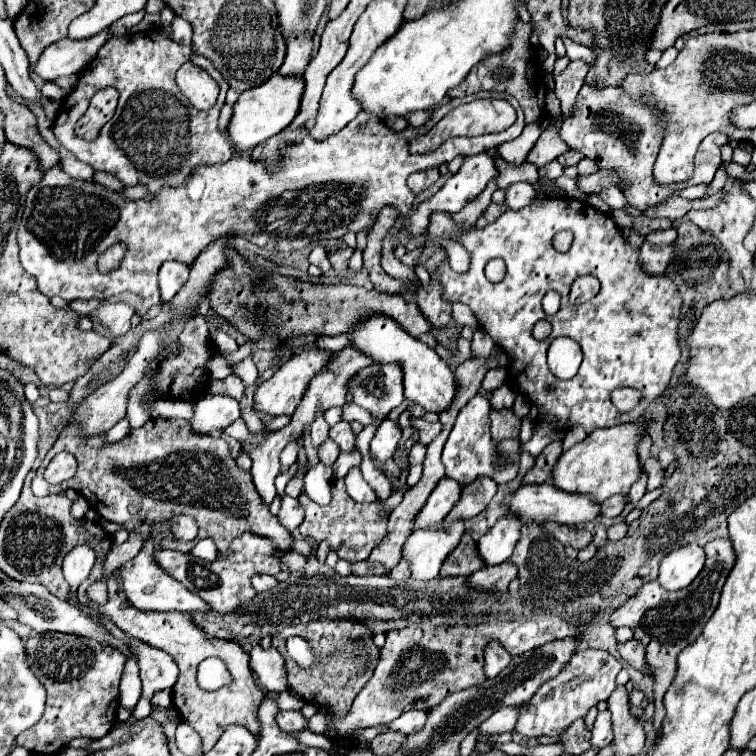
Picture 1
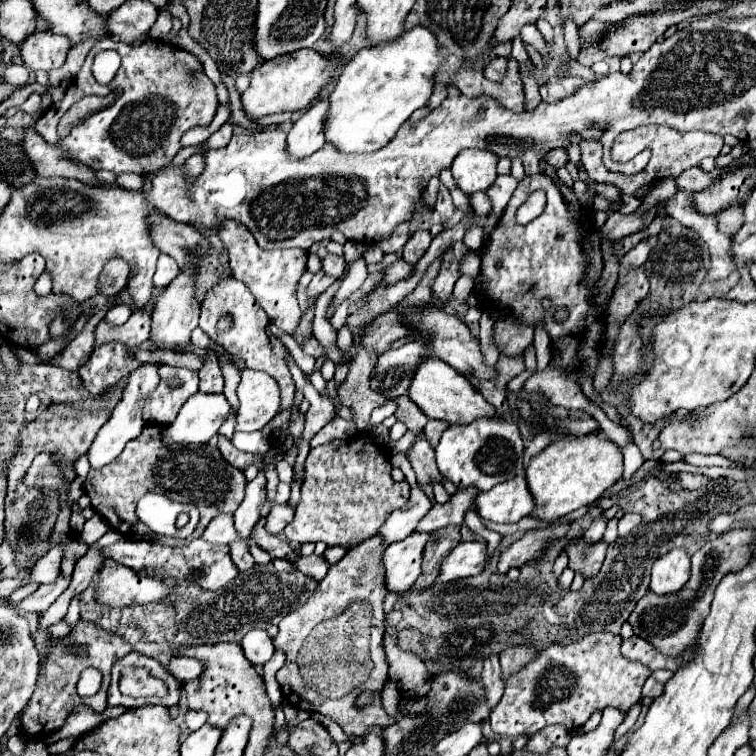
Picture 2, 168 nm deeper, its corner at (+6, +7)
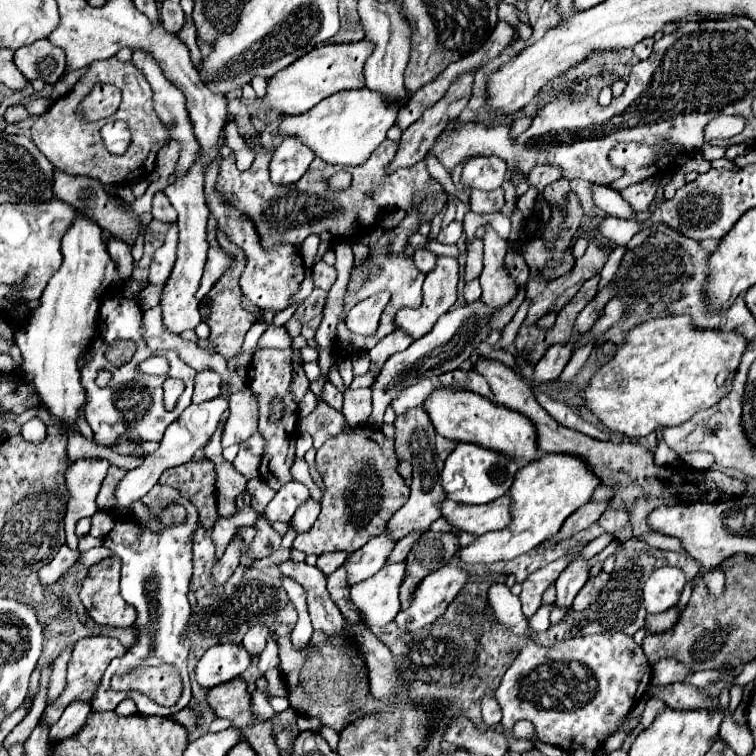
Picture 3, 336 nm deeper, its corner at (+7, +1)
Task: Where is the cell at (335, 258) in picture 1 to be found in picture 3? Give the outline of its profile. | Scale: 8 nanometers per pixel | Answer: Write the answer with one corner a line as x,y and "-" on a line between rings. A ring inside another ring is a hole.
320,259
320,261
316,261
314,267
312,267
312,275
314,275
314,285
320,287
320,289
324,289
324,291
328,291
328,289
332,287
332,283
336,281
336,275
338,275
338,273
336,273
334,267
326,265
326,263

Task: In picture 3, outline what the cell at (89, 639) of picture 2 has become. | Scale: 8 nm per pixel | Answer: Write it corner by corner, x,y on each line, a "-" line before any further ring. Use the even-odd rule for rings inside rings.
84,637
84,639
80,639
76,645
74,645
74,651
72,651
72,657
70,657
70,661
68,661
68,681
66,681
66,687
64,687
64,691
62,691
62,695
54,701
54,703
50,703
46,709
44,709
44,713
42,713
42,721
48,725
48,727
52,727
58,719
60,719
60,715
62,715
62,711
72,703
72,701
86,701
86,703
90,703
92,701
92,695
96,693
96,687
100,685
100,679
102,679
102,675
104,675
104,671
106,671
106,667
108,667
108,663
114,659
114,657
120,657
120,655
124,655
124,645
118,641
118,639
112,639
112,637

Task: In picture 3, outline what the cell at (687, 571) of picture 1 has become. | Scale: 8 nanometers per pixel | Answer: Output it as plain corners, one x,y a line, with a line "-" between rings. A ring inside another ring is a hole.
666,565
662,569
656,569
646,581
642,591
642,601
646,611
662,613
674,607
682,595
684,585
686,585
686,577
680,567

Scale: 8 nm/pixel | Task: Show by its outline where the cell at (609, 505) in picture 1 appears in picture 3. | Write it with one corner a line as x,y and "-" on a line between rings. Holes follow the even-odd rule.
576,557
556,579
556,605
570,609
576,593
582,589
582,585
588,581
590,569
586,557

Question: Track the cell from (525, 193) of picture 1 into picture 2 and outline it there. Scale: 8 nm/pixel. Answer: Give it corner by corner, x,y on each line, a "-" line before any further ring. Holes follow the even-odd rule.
499,175
497,181
487,189
487,195
493,205
493,213
497,217
501,217
501,213
505,211
505,205
509,203
509,197
513,195
515,187
517,187
517,181
511,175

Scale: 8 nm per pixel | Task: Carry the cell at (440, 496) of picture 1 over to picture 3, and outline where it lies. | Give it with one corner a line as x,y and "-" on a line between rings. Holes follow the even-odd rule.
386,527
384,533
380,533
378,537
372,537
364,547
354,551
346,561
348,583
354,585
358,581
372,577
386,563
394,545
396,543
392,543
392,539
388,539
388,527

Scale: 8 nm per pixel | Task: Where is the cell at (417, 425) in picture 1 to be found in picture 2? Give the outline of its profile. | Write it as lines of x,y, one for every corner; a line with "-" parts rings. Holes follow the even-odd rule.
429,419
429,423
425,425
423,433
425,433
425,437
429,437
431,445
435,447
435,445
439,443
439,439
441,439
441,435
443,435
443,431
445,431
447,427
449,427
449,425
447,425
447,423
443,423
443,421
435,421
435,419

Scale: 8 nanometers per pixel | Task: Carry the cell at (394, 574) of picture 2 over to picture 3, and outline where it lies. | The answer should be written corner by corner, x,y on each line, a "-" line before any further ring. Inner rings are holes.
406,561
386,563
372,579
350,587
350,597
370,627
390,623
400,611
398,591
406,575

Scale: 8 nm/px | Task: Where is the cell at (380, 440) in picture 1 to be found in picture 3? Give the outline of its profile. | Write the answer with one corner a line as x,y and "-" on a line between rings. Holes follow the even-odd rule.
428,379
422,381
422,383
416,383
416,385
412,385
412,387
408,387
408,389
400,395
400,399
394,399
394,401
392,401
394,413
396,413
396,415
404,415
408,409
422,405
424,399
426,399
426,395
430,395
428,391
432,391
432,389
434,389
434,383
428,381

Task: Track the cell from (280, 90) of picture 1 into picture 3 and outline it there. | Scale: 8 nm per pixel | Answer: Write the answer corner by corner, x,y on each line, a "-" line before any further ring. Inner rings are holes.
366,39
358,43
340,43
340,45
320,45
314,47
308,55
300,57
292,65
288,65
284,71
278,71
272,79
268,79
266,95
262,97
262,107
264,109
276,109
282,115
300,115
320,103
322,99
330,97
332,93
344,91
344,89
354,89
364,85
364,75
362,67
368,55
372,53
374,45

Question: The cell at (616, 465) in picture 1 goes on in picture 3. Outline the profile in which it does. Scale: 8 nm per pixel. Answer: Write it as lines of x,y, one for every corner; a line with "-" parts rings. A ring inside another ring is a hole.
544,455
542,459
528,463
516,473
514,485
510,487
512,523
502,531
484,533
472,545
460,549
460,559
466,563
494,563
514,559
534,549
556,535
562,523
590,501
592,491
596,491
596,483
600,483
600,479
588,471
584,459
572,459
572,455

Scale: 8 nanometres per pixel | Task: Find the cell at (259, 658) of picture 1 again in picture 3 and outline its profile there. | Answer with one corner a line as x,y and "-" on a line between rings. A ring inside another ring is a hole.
254,625
254,627
244,635
244,641
242,641
242,643
244,643
246,651
248,651
252,657
258,657
258,655
264,651
264,647
266,647
268,635
270,635
270,631
268,631
266,625

